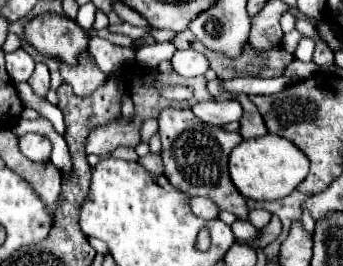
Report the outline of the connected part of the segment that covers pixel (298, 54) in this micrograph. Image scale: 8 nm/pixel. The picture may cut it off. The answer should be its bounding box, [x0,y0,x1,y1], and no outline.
[294,38,315,62]

